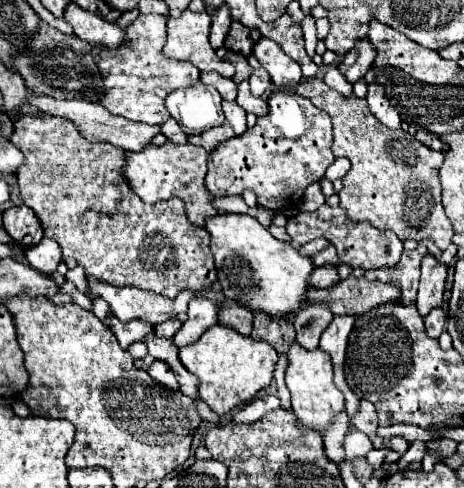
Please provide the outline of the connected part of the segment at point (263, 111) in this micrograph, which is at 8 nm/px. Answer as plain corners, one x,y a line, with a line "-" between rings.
246,80
238,84
238,98
236,98
236,102
238,102
240,108
244,108
250,114
256,114
256,116
266,116
268,114
268,104
262,98
254,98
250,94
250,88
248,88

